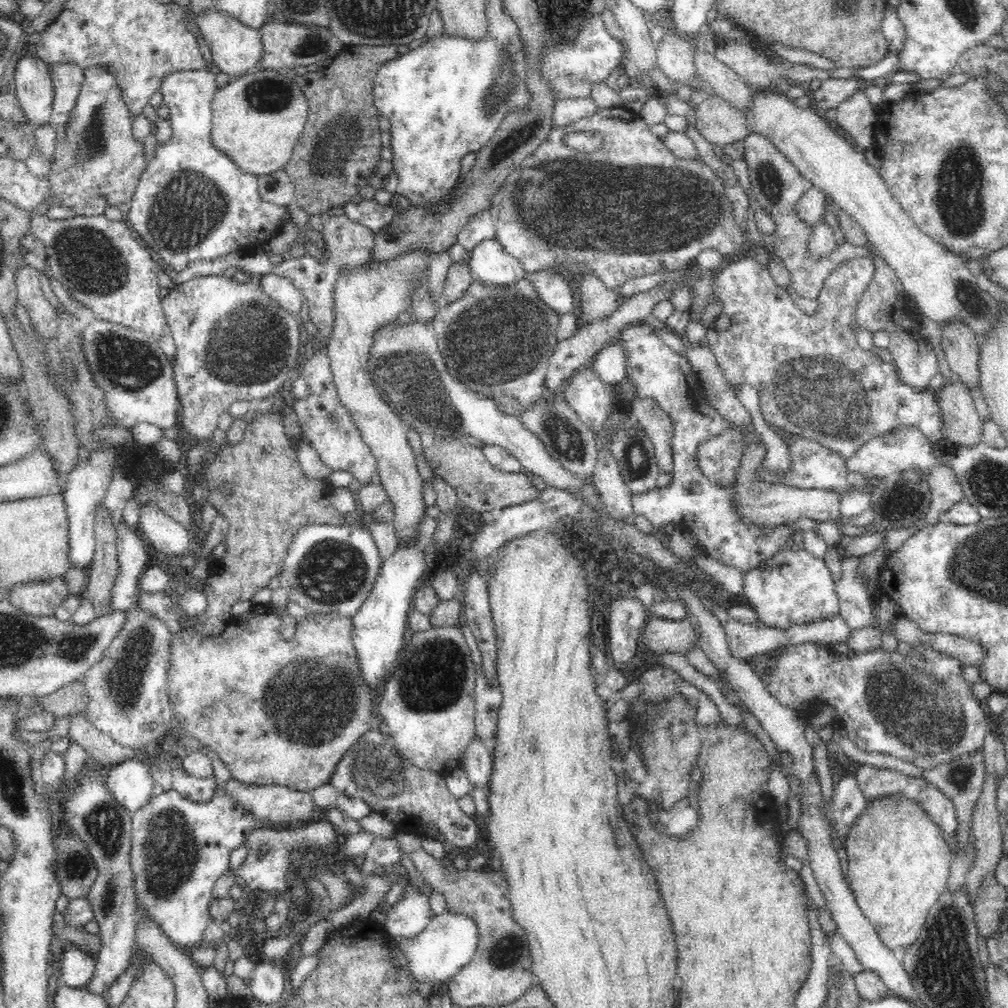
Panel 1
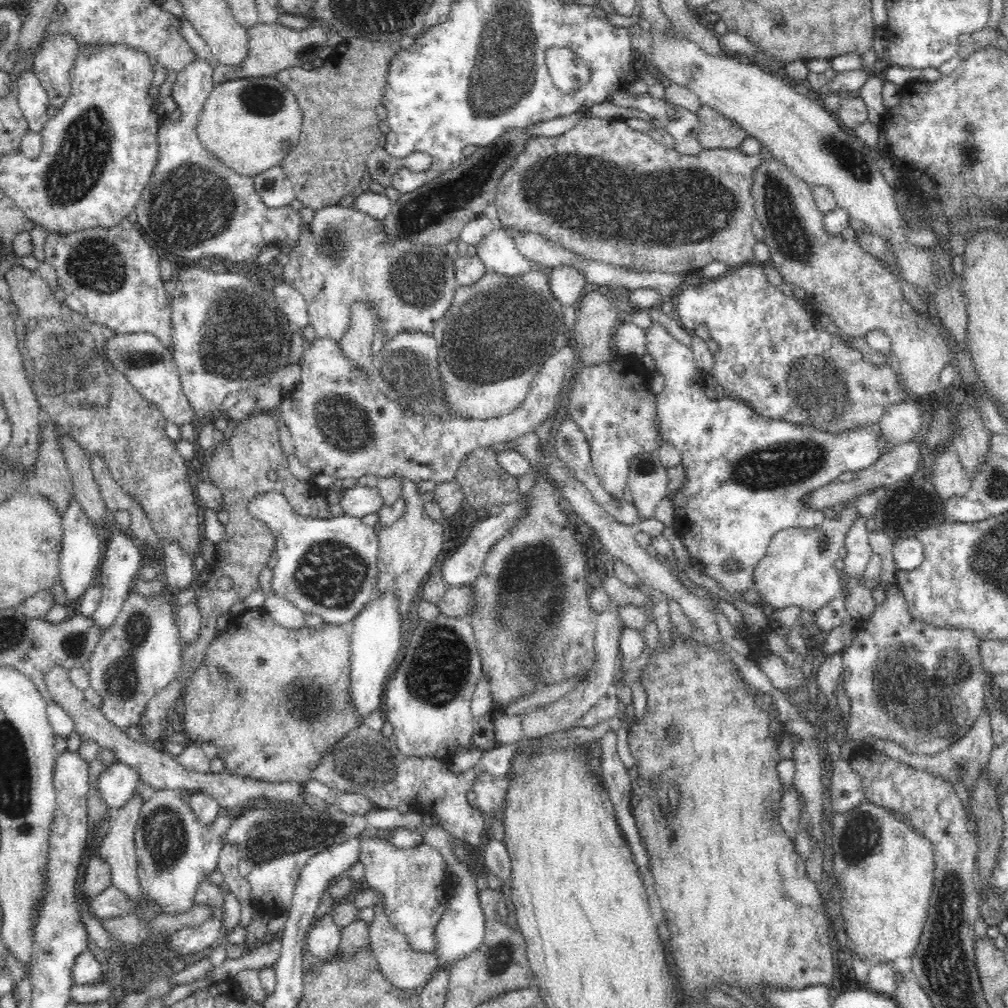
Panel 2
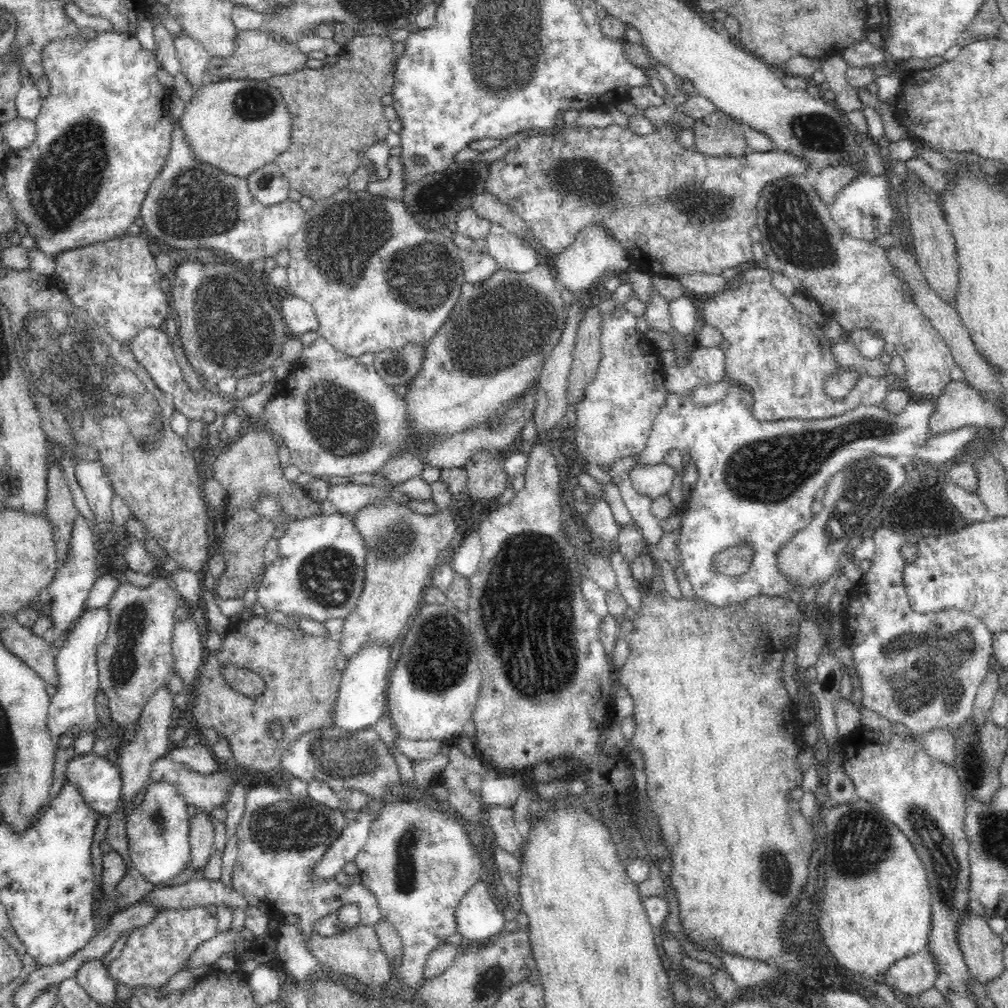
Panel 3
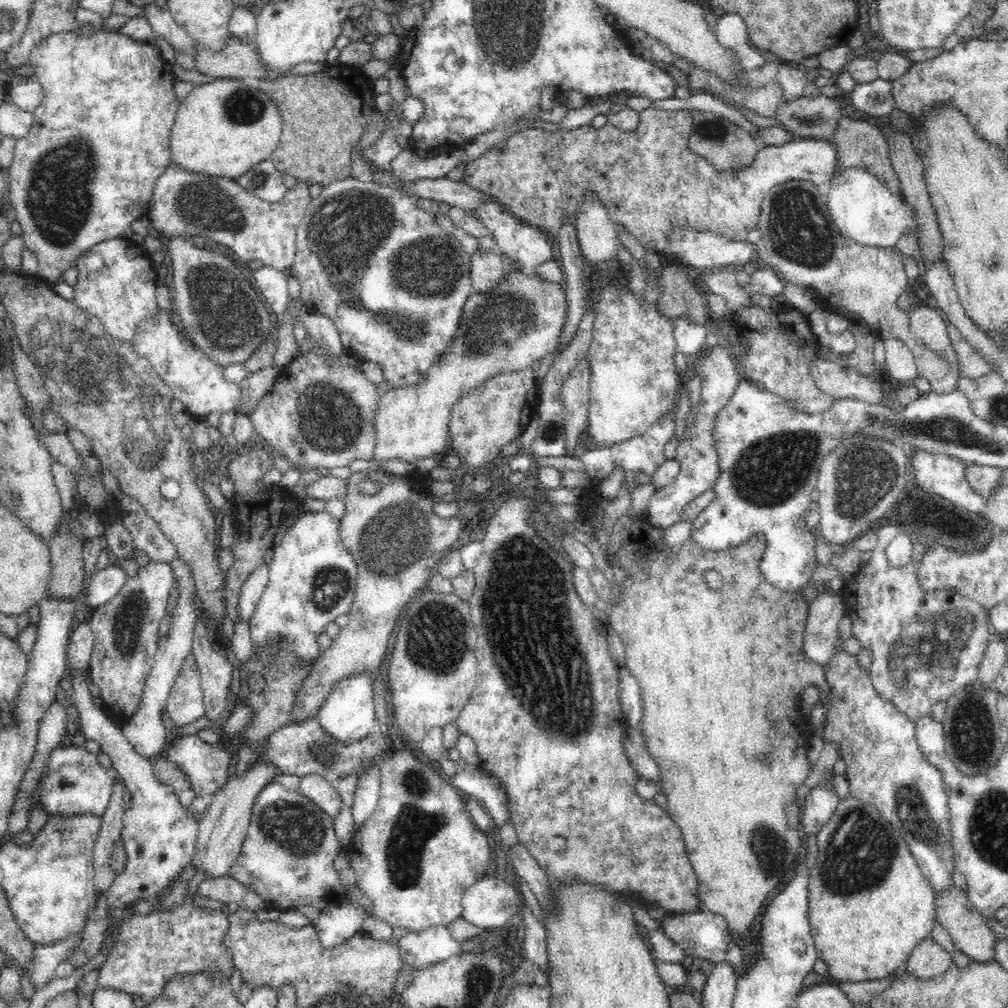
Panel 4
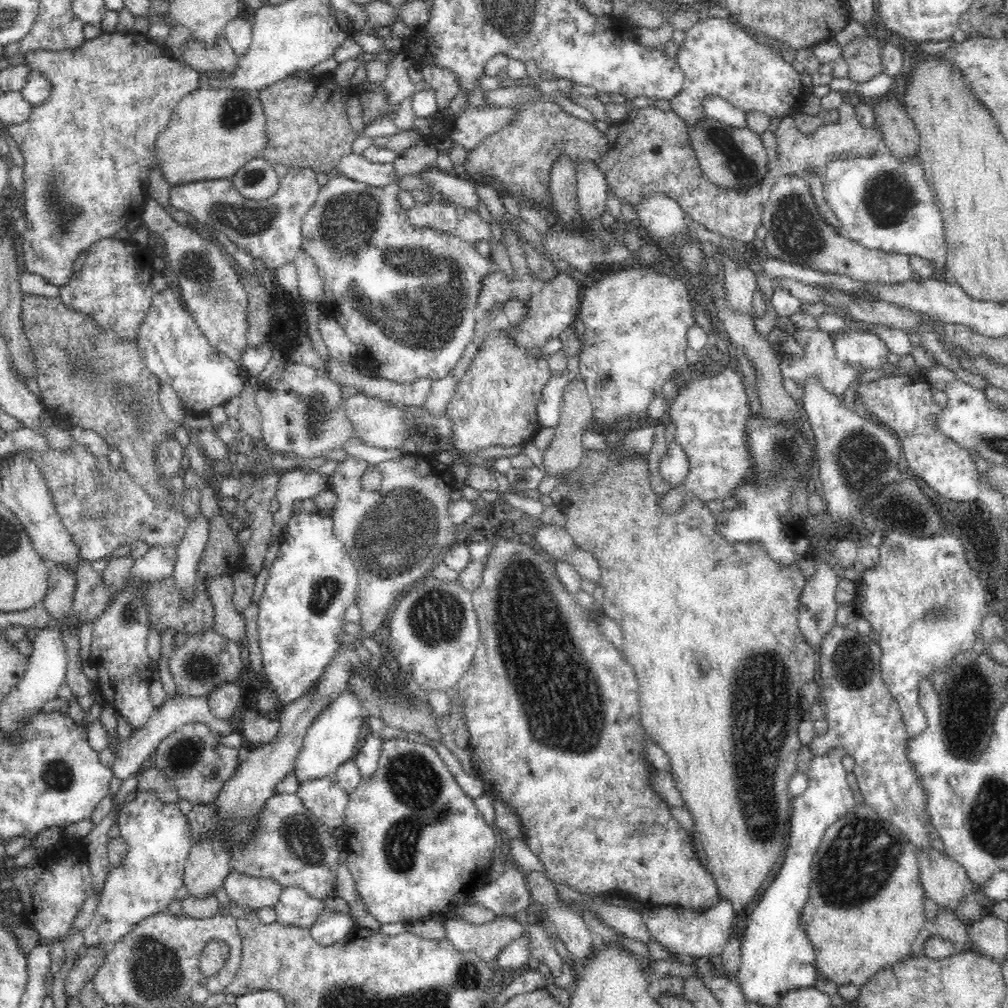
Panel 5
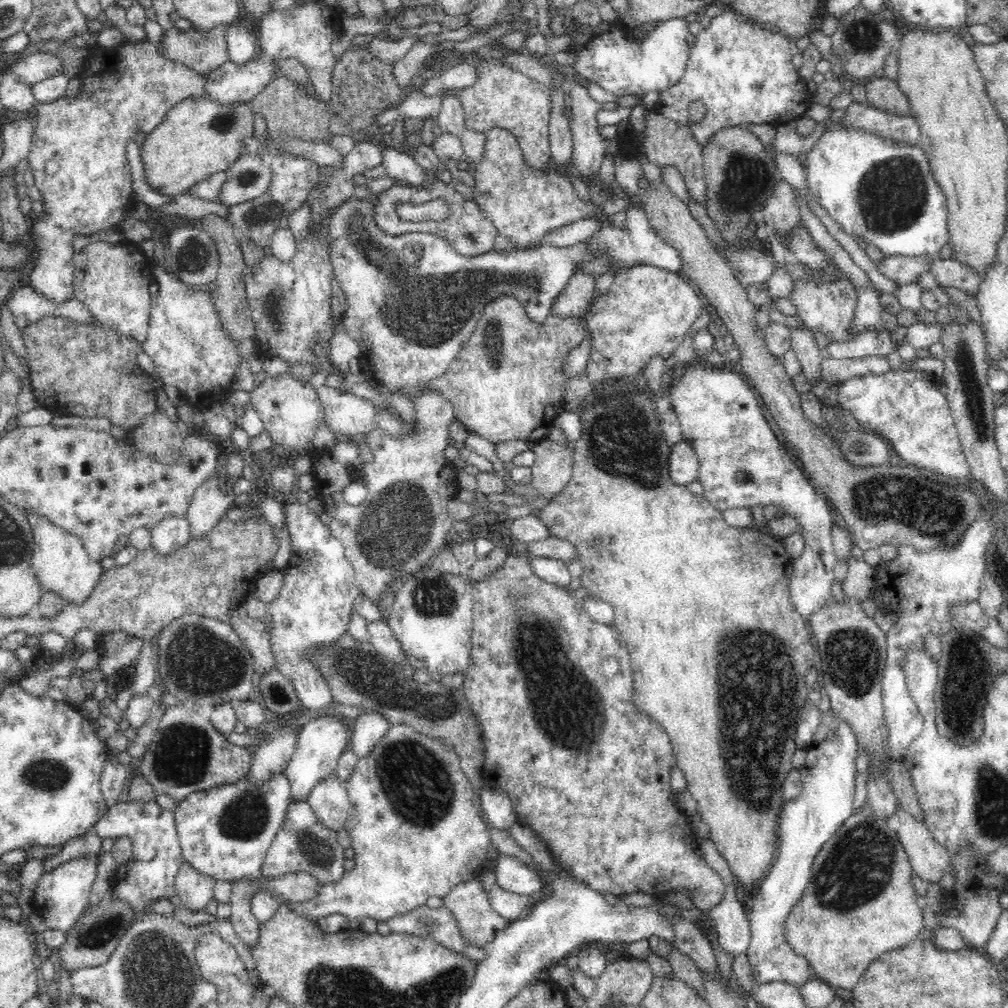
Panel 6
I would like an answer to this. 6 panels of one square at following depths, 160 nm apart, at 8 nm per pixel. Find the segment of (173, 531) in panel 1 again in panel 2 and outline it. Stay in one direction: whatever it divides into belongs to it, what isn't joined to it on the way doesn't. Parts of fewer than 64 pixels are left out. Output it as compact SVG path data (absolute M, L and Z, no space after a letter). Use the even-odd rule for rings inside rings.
M164 539L159 542L159 546L161 546L159 556L164 560L166 569L164 574L166 574L167 590L176 593L188 589L196 580L194 558L175 544L164 542Z

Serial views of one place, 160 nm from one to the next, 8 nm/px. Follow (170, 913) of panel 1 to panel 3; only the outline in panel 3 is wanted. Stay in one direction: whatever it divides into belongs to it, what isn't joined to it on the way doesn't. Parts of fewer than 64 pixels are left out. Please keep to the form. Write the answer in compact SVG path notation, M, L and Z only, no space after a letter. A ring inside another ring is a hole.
M151 780L143 785L147 789L144 800L134 808L126 820L126 837L133 867L146 879L158 885L174 880L189 868L191 819L186 811L188 803L176 787L167 781Z

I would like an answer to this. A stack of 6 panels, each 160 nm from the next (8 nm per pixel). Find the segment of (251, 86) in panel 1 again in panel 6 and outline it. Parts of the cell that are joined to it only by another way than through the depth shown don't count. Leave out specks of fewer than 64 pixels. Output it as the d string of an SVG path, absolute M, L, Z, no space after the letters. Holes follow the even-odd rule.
M204 93L200 99L184 99L182 103L176 104L172 108L165 120L154 128L150 136L144 140L142 148L142 160L146 168L146 180L150 186L154 186L158 192L166 196L175 197L184 194L206 178L210 178L218 172L225 172L231 168L239 157L244 155L245 141L255 134L253 112L250 103L240 101L231 105L216 103L208 98L208 93Z

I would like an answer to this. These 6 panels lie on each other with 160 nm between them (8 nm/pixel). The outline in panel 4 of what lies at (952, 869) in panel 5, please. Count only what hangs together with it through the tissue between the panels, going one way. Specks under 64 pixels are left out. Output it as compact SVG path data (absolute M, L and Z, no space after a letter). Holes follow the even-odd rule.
M953 883L945 889L937 889L934 898L936 906L936 919L949 932L955 948L966 953L970 961L994 962L993 938L994 931L986 923L986 919L970 902L967 893L954 887Z

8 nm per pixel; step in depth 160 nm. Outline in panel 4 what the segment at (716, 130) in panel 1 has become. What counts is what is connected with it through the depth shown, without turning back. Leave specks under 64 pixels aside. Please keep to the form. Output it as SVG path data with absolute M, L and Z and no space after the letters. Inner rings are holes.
M691 110L693 117L693 130L689 139L690 149L714 166L718 172L734 172L742 170L755 159L760 146L750 132L738 124L723 117L714 116L710 112Z

